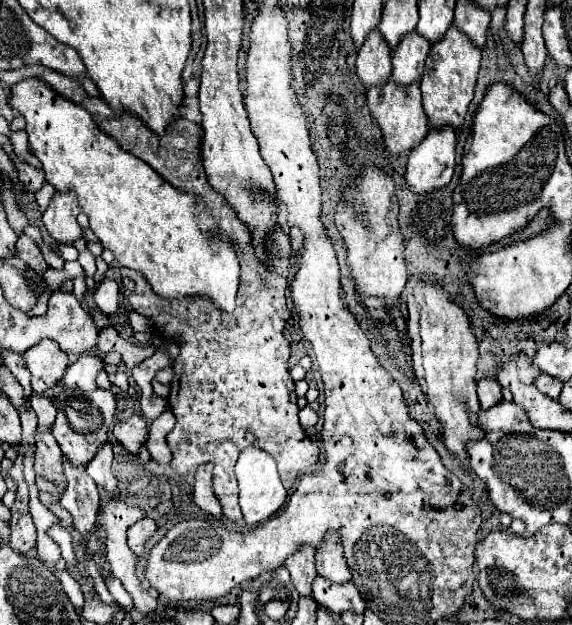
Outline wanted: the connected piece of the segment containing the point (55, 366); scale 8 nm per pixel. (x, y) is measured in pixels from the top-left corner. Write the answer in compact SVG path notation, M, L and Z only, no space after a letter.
M48 338L28 348L22 356L32 374L30 382L32 382L34 392L46 392L56 380L64 376L64 370L68 366L68 356L60 350L56 342Z

